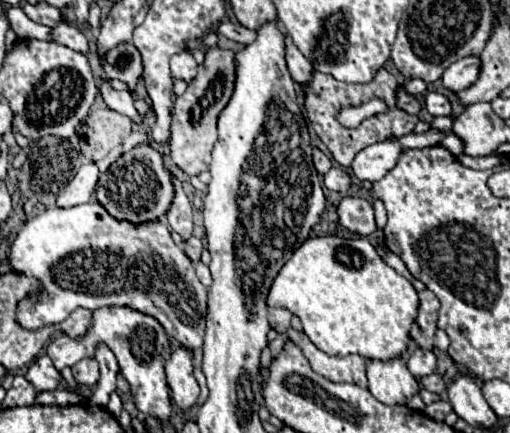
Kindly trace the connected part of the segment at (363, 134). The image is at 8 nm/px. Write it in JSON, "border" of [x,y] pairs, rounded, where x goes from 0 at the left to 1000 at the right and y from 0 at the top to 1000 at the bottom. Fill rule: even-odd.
{"border":[[[612,159],[612,182],[608,192],[592,206],[596,215],[596,247],[600,247],[600,261],[604,261],[604,279],[616,298],[616,307],[627,316],[627,326],[647,344],[651,363],[671,381],[671,386],[686,386],[690,367],[698,363],[702,349],[710,349],[714,339],[729,335],[729,330],[741,330],[741,326],[753,326],[761,316],[780,316],[780,312],[796,312],[812,298],[812,289],[820,284],[820,270],[816,266],[800,266],[796,256],[780,252],[776,247],[776,206],[780,206],[780,187],[769,169],[761,169],[757,159],[745,159],[733,182],[725,192],[714,192],[714,196],[690,196],[690,192],[667,192],[659,187],[651,173],[639,173],[639,169],[627,169],[620,159]],[[725,229],[749,229],[757,242],[761,242],[761,261],[745,261],[745,266],[729,266],[722,275],[714,275],[702,293],[694,298],[682,298],[675,289],[663,284],[659,266],[667,252],[675,247],[698,247],[698,242],[710,242]]]}

